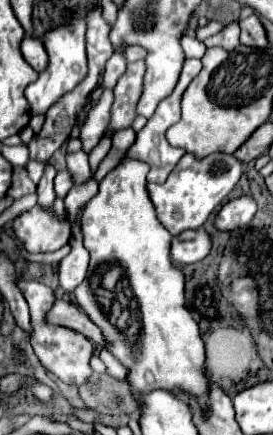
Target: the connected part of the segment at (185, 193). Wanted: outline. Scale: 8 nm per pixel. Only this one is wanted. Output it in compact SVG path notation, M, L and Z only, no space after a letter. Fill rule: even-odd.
M214 153L202 161L192 155L184 155L178 165L172 169L164 183L146 183L148 197L156 207L156 215L170 235L178 235L186 229L198 229L210 217L210 213L222 205L226 195L234 189L238 179L244 173L244 165L234 159L234 155Z

